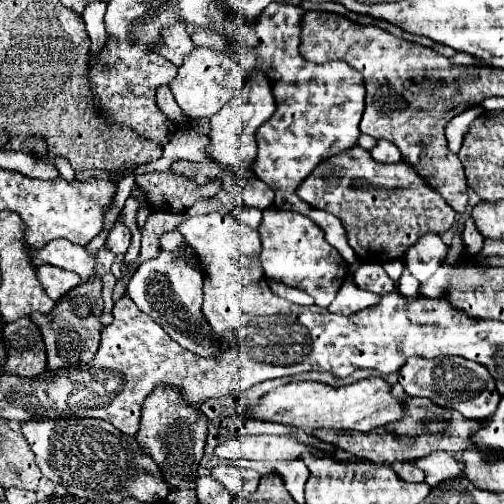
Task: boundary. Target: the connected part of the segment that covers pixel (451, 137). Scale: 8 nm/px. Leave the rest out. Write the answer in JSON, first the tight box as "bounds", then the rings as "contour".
{"bounds":[445,106,485,152],"contour":[[[473,106],[473,110],[465,110],[465,114],[459,114],[457,118],[453,118],[445,130],[447,134],[447,148],[451,152],[459,152],[461,148],[461,140],[463,136],[469,132],[469,126],[483,114],[485,110],[481,106]]]}

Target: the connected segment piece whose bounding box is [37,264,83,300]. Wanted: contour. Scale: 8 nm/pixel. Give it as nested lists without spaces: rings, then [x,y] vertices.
[[[41,264],[37,268],[37,278],[43,284],[45,292],[53,298],[59,300],[61,296],[65,296],[69,290],[73,290],[73,286],[79,286],[83,280],[77,278],[77,274],[61,270],[57,266],[49,266],[49,264]]]

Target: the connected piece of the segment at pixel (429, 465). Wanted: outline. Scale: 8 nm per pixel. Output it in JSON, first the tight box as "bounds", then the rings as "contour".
{"bounds":[417,452,463,488],"contour":[[[433,452],[433,454],[425,456],[425,458],[419,458],[417,466],[425,472],[425,482],[431,488],[437,488],[445,480],[457,478],[463,472],[459,462],[447,452]]]}

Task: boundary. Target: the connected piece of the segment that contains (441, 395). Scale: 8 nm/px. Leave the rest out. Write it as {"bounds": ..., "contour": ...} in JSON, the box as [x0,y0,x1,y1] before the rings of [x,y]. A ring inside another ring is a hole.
{"bounds":[399,356,501,420],"contour":[[[417,356],[407,358],[407,362],[399,370],[399,384],[409,396],[433,398],[433,402],[437,402],[439,406],[459,410],[465,418],[477,420],[487,420],[489,416],[493,416],[493,410],[501,400],[501,394],[497,394],[497,386],[489,370],[461,356],[441,356],[433,360]]]}

